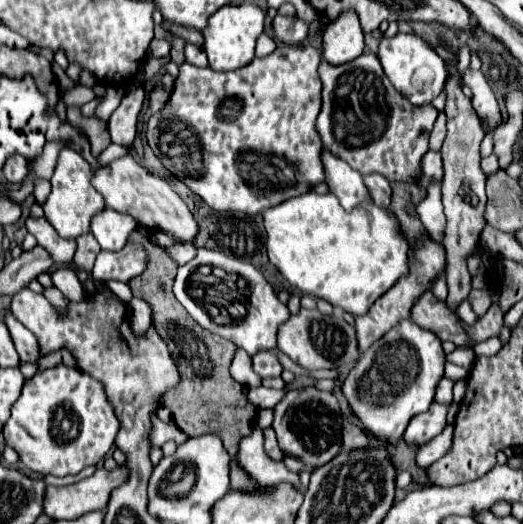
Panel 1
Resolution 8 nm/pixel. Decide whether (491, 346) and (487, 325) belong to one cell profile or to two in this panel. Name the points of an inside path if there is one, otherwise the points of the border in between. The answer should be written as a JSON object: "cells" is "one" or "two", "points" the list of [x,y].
{"cells":"two","points":[[472,350],[472,348],[475,347],[475,345],[478,345],[483,341],[487,341],[487,339],[490,339],[491,337],[499,336]]}

